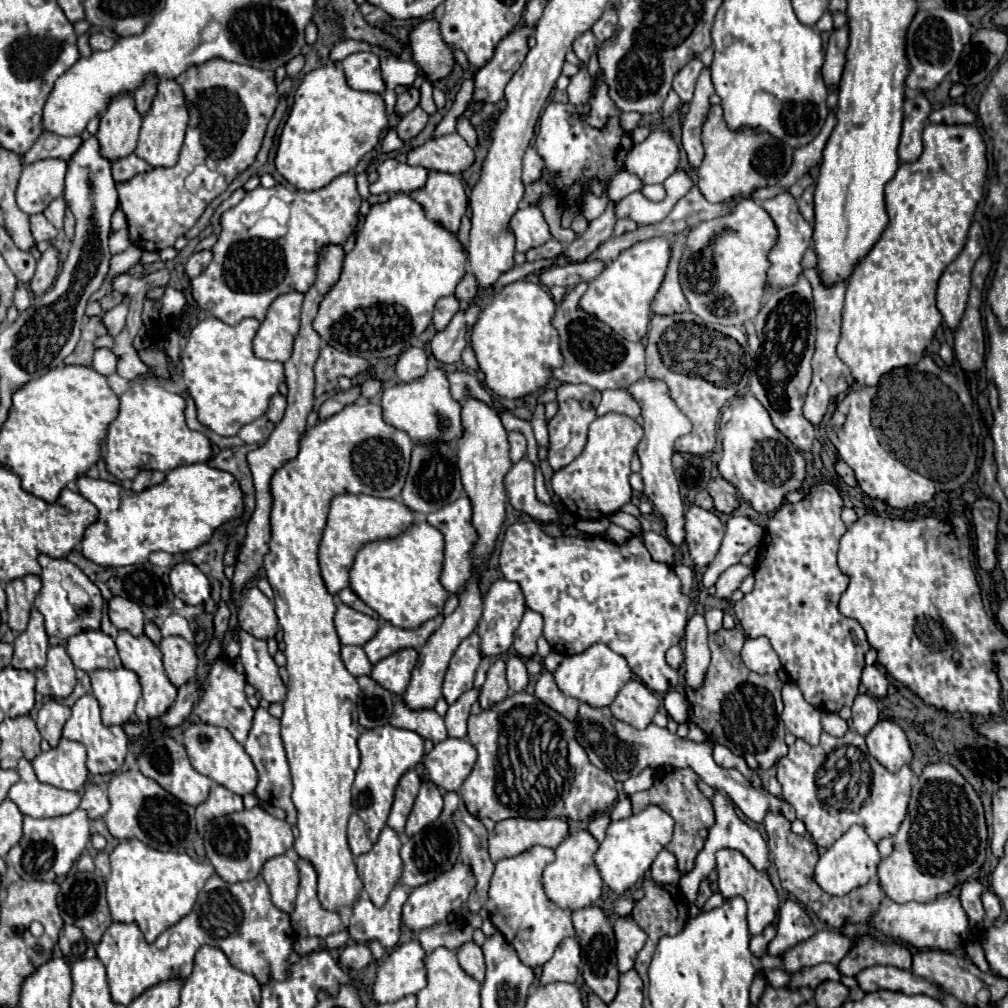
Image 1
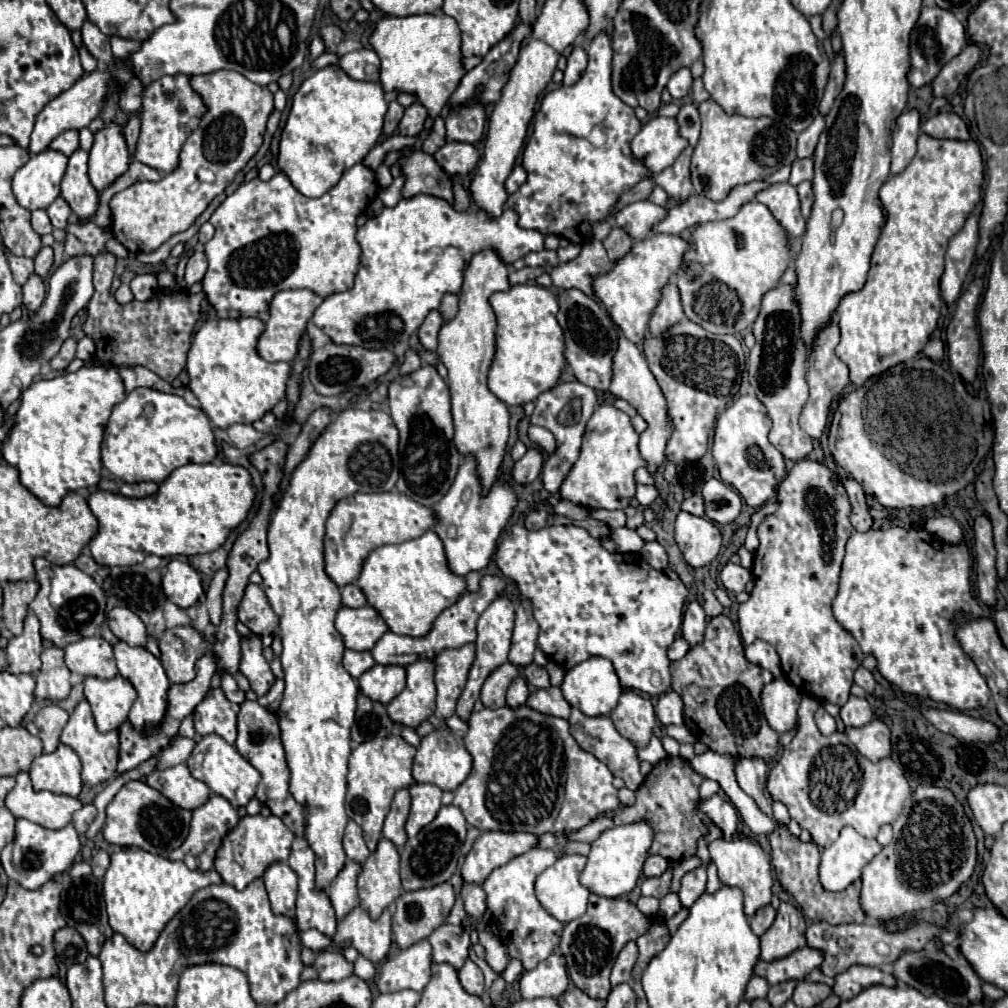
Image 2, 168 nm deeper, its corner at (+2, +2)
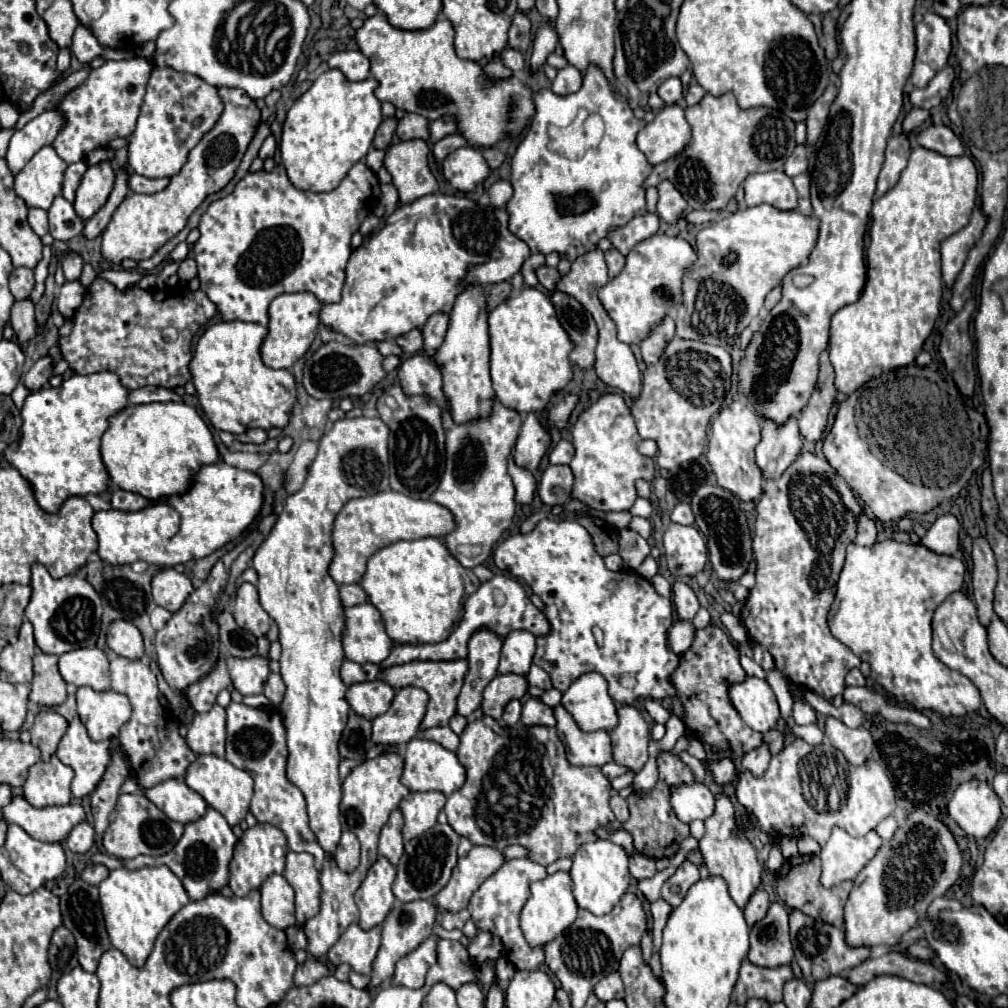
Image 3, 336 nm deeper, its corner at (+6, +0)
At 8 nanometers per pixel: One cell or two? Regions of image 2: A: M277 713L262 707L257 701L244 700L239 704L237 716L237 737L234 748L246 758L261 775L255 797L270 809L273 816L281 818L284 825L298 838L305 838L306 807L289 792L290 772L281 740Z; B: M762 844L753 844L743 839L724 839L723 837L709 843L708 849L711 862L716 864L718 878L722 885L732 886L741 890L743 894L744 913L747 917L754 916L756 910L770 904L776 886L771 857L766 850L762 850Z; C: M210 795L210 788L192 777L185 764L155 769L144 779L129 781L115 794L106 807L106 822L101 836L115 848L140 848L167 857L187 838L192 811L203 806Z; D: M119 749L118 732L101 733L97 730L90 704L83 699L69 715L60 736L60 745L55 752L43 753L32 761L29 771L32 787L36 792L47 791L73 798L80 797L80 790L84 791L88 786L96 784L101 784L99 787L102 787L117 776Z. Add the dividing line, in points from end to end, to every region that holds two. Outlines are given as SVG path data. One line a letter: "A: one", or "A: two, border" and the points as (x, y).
A: one
B: one
C: two, border (144, 779), (146, 783), (157, 789), (174, 804), (191, 811)
D: two, border (60, 743), (67, 745), (77, 755), (81, 763), (80, 779), (84, 789)

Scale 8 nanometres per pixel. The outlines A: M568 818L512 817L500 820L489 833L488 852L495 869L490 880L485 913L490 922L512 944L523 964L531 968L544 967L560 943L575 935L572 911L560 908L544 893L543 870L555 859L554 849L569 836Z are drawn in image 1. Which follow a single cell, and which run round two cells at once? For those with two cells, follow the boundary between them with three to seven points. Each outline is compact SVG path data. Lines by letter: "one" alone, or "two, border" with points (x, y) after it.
A: two, border (553, 849), (536, 844), (516, 855), (502, 857), (495, 863)

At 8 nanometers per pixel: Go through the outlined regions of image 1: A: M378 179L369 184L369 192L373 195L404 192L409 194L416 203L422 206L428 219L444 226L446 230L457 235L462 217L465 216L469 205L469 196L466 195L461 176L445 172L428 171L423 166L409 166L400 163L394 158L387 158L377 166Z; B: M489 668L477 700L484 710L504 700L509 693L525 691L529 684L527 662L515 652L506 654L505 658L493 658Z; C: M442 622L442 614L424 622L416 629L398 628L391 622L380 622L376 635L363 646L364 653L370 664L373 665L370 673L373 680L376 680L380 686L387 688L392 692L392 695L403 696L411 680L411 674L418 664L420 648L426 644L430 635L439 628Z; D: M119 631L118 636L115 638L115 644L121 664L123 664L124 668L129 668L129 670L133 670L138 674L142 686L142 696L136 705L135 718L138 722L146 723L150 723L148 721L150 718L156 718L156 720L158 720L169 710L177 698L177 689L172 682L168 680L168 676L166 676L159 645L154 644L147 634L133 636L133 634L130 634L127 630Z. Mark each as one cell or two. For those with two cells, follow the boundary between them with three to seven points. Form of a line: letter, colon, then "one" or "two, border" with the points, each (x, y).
A: two, border (429, 171), (423, 186), (419, 190), (408, 193)
B: two, border (505, 657), (506, 681), (509, 692)
C: two, border (419, 650), (409, 646), (404, 647), (390, 653), (373, 665)
D: one

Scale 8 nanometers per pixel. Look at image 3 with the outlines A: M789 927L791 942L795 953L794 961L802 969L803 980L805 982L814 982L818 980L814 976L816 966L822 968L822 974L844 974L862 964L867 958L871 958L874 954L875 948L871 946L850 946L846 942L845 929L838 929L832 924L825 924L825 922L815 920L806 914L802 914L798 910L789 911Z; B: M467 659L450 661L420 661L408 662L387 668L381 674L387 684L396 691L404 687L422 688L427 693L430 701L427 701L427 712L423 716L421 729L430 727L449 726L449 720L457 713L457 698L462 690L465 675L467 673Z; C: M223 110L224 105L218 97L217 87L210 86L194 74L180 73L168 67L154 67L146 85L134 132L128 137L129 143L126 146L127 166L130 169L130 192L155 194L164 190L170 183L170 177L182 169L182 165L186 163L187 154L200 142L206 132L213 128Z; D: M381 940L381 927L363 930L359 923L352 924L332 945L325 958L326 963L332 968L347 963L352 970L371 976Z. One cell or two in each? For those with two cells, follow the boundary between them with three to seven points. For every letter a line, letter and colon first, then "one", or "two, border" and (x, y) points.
A: one
B: one
C: two, border (130, 172), (140, 173), (151, 178), (166, 177), (168, 179)
D: one

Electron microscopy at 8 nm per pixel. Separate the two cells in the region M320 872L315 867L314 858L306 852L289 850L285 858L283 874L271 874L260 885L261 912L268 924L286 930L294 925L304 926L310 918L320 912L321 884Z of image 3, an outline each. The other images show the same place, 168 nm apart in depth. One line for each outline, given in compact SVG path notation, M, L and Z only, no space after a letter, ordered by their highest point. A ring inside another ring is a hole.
M289 850L285 858L284 878L295 893L295 917L297 925L304 926L310 918L314 918L320 912L321 905L321 884L319 880L320 872L315 867L314 858L306 852L294 852Z
M271 874L260 885L261 912L268 924L286 930L297 925L294 888L283 874Z

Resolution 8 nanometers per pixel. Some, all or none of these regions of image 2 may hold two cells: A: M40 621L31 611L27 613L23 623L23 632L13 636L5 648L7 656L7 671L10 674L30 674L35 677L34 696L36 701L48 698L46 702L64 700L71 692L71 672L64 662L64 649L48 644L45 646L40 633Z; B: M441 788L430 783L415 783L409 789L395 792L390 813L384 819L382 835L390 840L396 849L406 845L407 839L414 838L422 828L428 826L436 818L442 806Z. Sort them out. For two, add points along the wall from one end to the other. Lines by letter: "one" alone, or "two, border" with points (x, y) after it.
A: two, border (44, 645), (40, 654), (40, 666), (34, 676)
B: two, border (409, 789), (410, 807), (404, 824), (407, 838)

